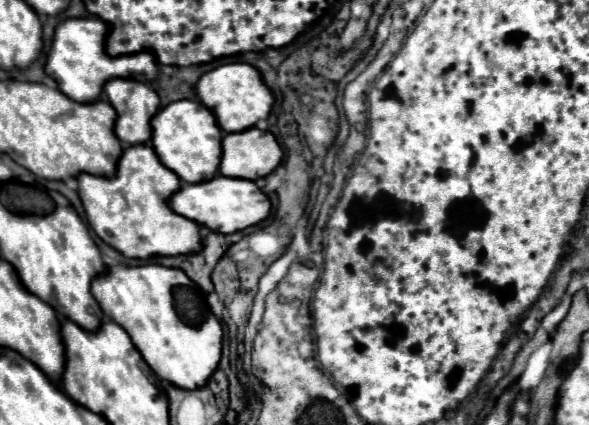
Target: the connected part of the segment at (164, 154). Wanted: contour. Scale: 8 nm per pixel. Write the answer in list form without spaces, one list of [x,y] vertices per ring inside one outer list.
[[[194,100],[172,102],[152,118],[152,130],[152,146],[160,162],[176,172],[182,182],[198,184],[218,174],[216,164],[220,164],[220,136],[224,136],[224,132],[216,124],[216,116],[212,116],[204,104]]]

